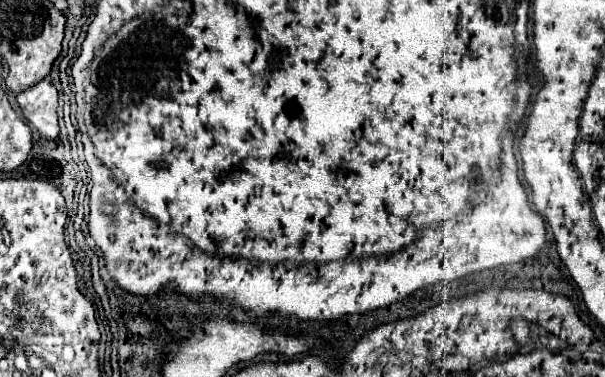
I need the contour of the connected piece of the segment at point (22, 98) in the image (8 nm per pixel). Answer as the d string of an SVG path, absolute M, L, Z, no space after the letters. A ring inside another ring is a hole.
M42 79L34 87L18 93L16 99L24 117L38 129L44 139L58 137L58 91L50 79Z

